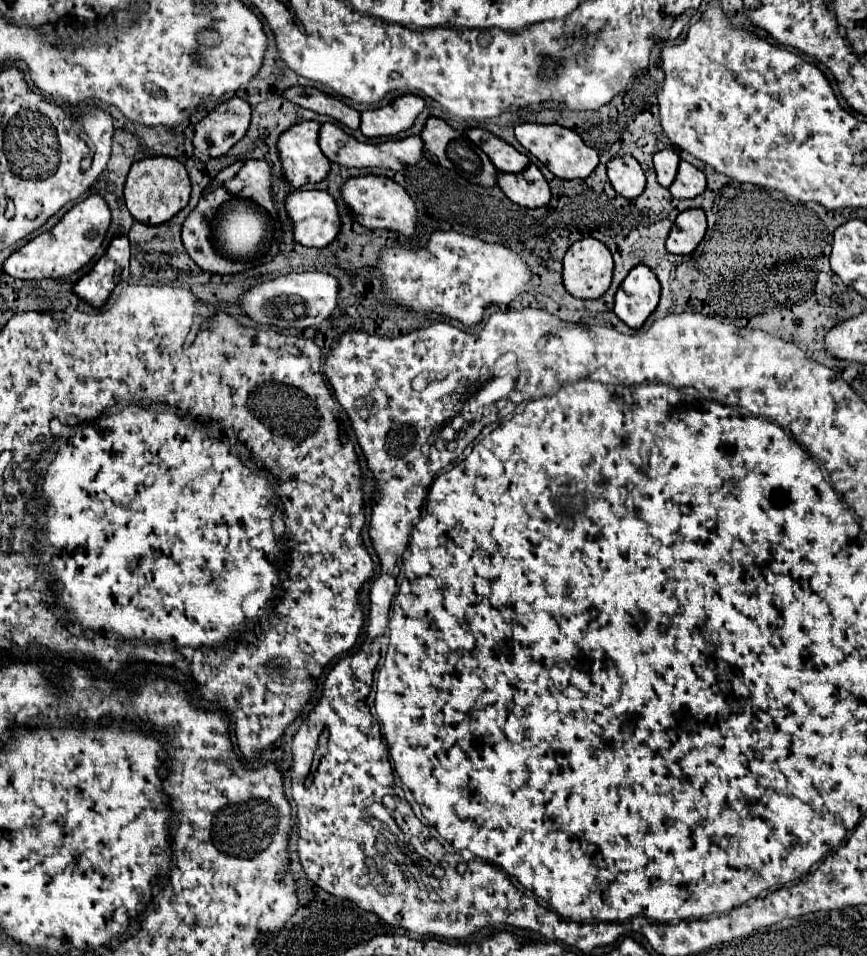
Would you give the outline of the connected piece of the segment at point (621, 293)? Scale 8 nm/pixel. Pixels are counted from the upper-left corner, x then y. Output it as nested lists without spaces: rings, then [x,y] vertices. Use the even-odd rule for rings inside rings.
[[[634,267],[616,293],[614,313],[632,329],[640,329],[660,301],[660,283],[646,267]]]

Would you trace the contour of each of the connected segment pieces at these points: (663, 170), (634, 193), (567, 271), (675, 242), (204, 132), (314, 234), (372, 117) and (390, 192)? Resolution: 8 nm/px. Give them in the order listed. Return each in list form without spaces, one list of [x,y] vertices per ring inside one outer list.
[[[664,149],[654,155],[654,169],[656,169],[658,181],[664,187],[670,187],[670,183],[674,181],[676,171],[678,171],[678,163],[680,163],[680,157],[674,149]]]
[[[622,155],[622,157],[610,159],[606,163],[606,169],[608,169],[608,179],[610,179],[612,187],[616,189],[616,193],[634,199],[644,191],[644,187],[646,187],[644,171],[632,155]]]
[[[598,239],[576,241],[564,255],[564,287],[576,299],[600,299],[612,281],[612,253]]]
[[[688,209],[682,211],[666,239],[668,253],[674,255],[688,255],[692,253],[698,243],[704,239],[706,233],[706,215],[702,209]]]
[[[232,97],[210,111],[200,123],[194,125],[194,155],[200,161],[210,161],[224,155],[234,143],[238,143],[250,125],[250,105]]]
[[[294,191],[284,199],[294,239],[304,247],[326,247],[340,231],[340,217],[326,191]]]
[[[412,93],[400,95],[390,105],[364,111],[360,115],[360,131],[366,137],[396,135],[400,131],[410,129],[422,109],[424,109],[424,99],[420,95]]]
[[[360,175],[350,177],[340,187],[342,199],[348,203],[348,207],[354,213],[354,219],[368,227],[368,229],[388,229],[398,231],[406,237],[412,237],[416,233],[416,209],[414,201],[410,201],[410,195],[392,179],[382,175]]]

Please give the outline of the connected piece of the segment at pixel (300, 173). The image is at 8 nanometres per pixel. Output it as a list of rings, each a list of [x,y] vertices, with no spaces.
[[[302,121],[286,129],[278,139],[282,173],[294,189],[306,183],[318,183],[330,171],[328,157],[318,149],[318,129],[320,123]]]

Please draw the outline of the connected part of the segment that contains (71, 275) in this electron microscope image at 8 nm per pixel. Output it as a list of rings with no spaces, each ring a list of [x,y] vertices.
[[[90,195],[74,205],[54,229],[38,235],[22,249],[12,253],[4,263],[4,271],[16,279],[68,279],[77,282],[80,279],[79,270],[98,253],[108,225],[110,209],[106,201],[100,195]]]

